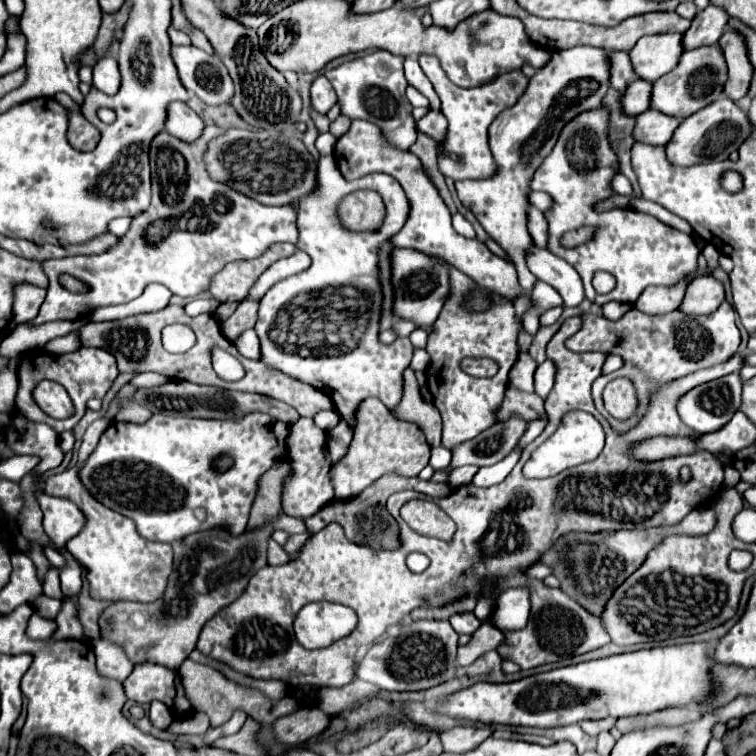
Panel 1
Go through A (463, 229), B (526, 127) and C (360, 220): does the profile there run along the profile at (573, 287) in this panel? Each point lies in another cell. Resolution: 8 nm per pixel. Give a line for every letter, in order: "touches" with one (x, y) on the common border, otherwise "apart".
A: apart
B: touches (527, 264)
C: apart

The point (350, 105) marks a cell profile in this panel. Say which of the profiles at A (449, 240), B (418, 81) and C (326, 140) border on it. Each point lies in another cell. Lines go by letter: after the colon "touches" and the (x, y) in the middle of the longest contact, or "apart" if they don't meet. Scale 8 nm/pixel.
A: touches (382, 134)
B: touches (403, 73)
C: apart

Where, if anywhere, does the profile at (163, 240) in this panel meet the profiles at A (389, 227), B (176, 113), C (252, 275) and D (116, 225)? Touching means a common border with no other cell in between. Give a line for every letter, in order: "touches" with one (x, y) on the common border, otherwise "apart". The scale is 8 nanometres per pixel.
A: touches (296, 228)
B: touches (184, 139)
C: touches (246, 259)
D: touches (128, 229)

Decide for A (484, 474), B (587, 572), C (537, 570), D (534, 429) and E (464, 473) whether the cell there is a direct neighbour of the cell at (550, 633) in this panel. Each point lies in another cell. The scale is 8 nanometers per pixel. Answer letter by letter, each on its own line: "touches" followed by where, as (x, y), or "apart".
A: touches (504, 477)
B: touches (583, 531)
C: touches (528, 577)
D: touches (539, 434)
E: touches (461, 485)

